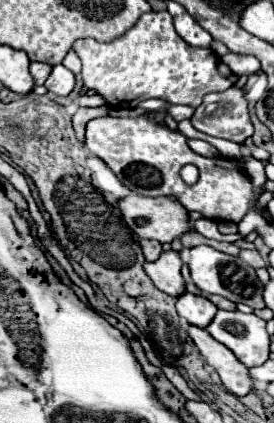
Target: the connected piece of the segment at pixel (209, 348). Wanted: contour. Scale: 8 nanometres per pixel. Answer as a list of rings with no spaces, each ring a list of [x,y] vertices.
[[[188,325],[186,333],[196,343],[198,351],[206,359],[206,363],[216,369],[216,373],[220,375],[220,379],[228,391],[232,391],[236,395],[246,395],[252,389],[252,383],[248,377],[248,367],[242,365],[234,357],[234,353],[230,353],[228,347],[214,341],[214,337],[210,337],[210,333],[206,329]]]

